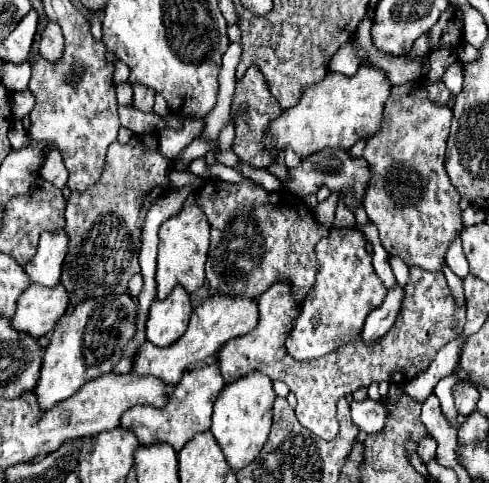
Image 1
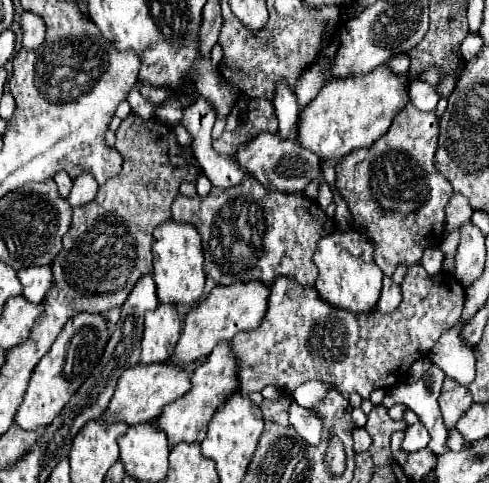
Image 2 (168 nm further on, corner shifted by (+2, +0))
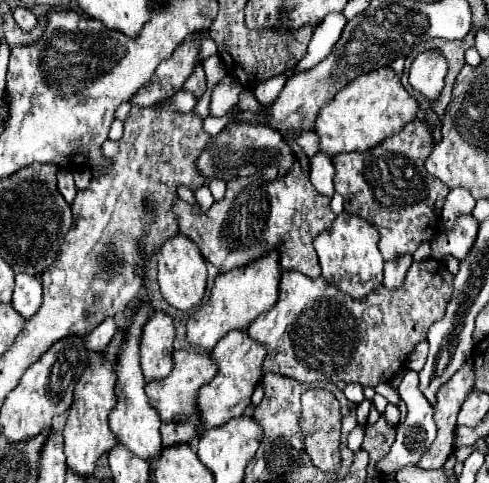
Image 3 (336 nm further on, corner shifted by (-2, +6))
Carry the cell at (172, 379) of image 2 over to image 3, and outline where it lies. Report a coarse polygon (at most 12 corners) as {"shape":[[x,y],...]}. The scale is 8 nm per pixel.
{"shape":[[174,350],[170,376],[146,384],[166,446],[202,436],[198,388],[216,376],[208,354]]}

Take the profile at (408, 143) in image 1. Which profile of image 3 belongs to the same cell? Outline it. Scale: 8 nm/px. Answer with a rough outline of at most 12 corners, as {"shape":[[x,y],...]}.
{"shape":[[412,120],[332,158],[344,210],[378,228],[384,260],[438,234],[450,190]]}

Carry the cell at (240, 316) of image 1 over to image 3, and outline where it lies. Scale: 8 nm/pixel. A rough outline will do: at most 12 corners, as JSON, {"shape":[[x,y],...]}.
{"shape":[[278,252],[218,274],[186,324],[210,352],[276,304]]}

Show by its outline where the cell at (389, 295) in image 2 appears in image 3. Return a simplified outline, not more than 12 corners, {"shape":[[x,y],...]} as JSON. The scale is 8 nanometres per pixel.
{"shape":[[412,256],[384,264],[384,286],[394,290],[412,264]]}

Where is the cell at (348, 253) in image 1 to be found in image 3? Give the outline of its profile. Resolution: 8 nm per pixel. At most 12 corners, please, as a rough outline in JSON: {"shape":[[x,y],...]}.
{"shape":[[342,212],[316,236],[322,276],[360,300],[382,284],[378,230]]}

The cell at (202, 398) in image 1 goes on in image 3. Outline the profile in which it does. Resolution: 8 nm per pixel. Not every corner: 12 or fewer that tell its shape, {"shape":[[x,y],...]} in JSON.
{"shape":[[244,330],[212,350],[216,378],[198,392],[202,430],[242,416],[266,348]]}

